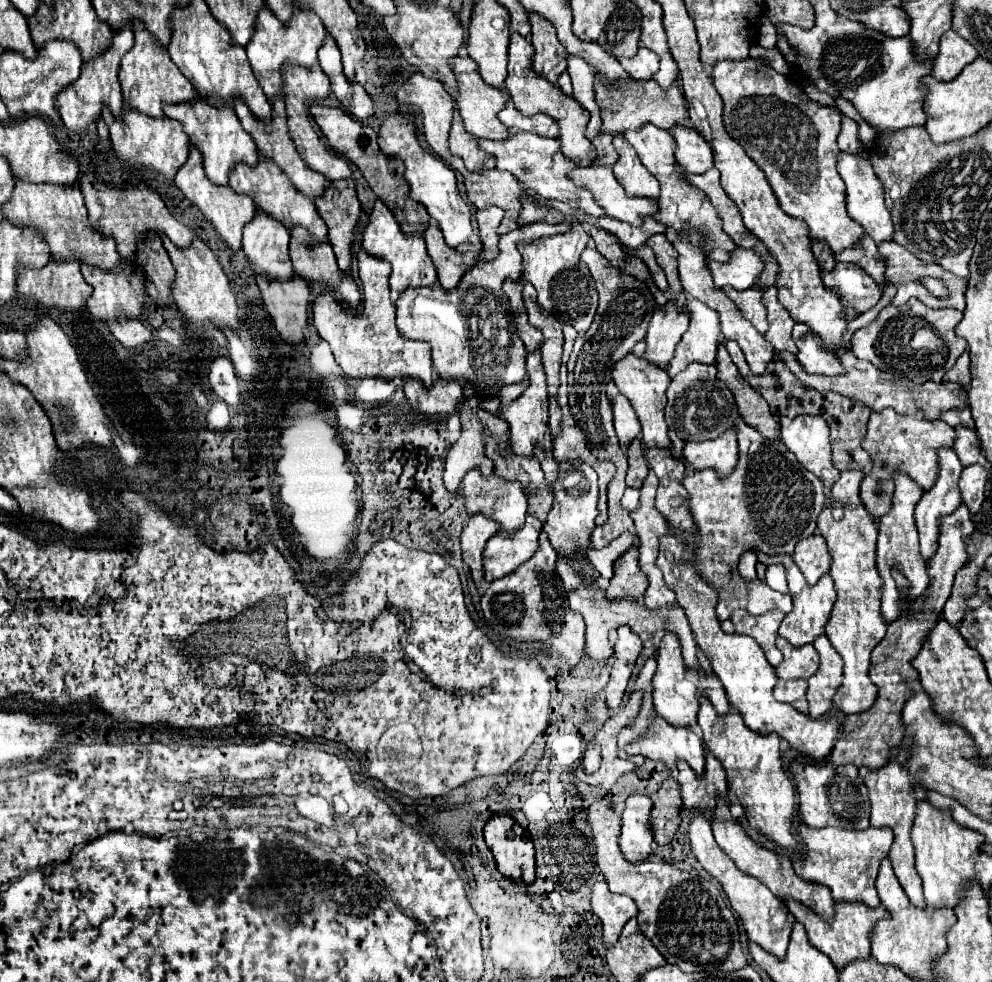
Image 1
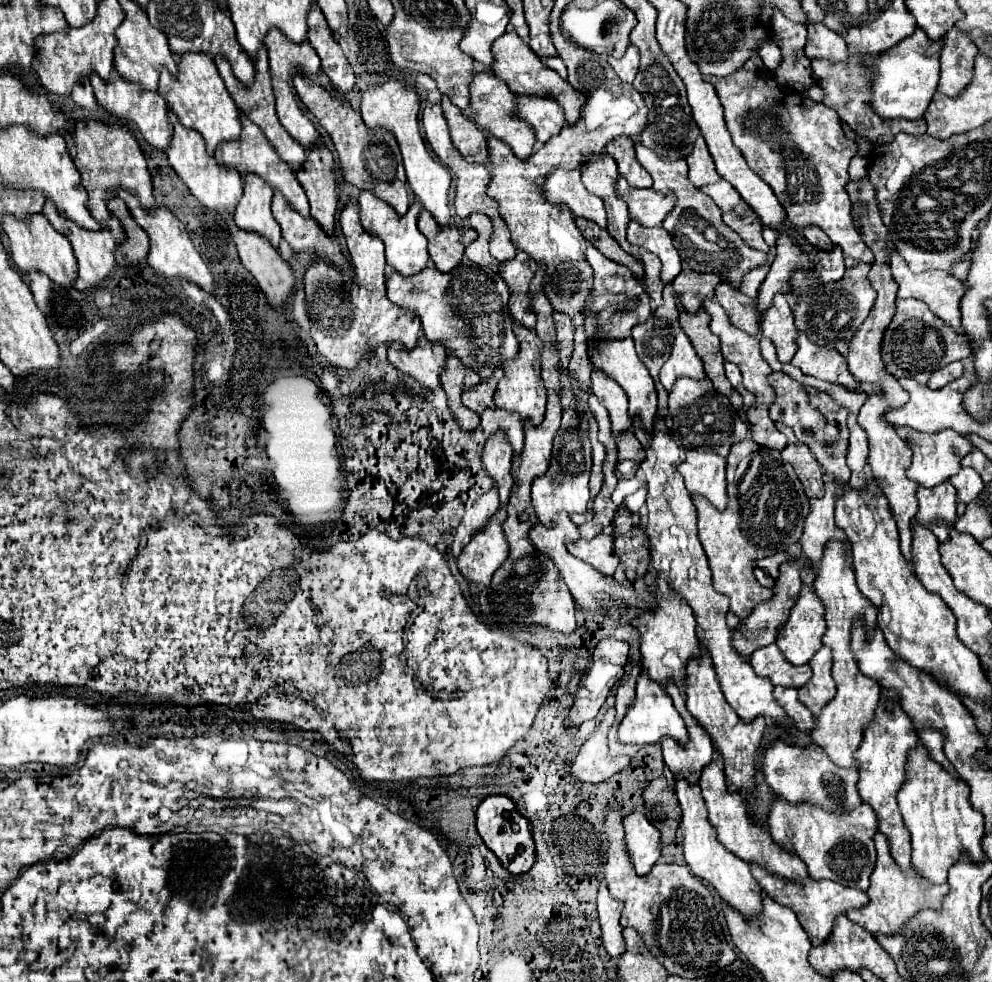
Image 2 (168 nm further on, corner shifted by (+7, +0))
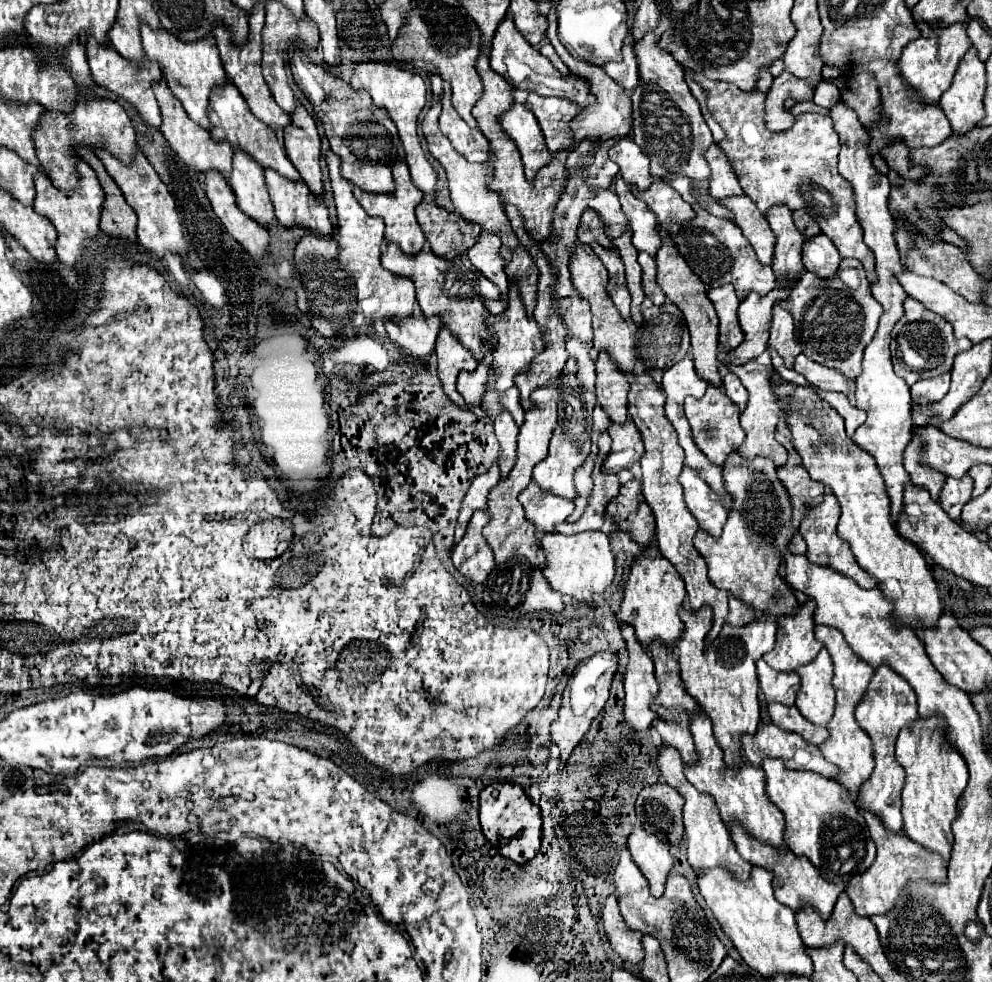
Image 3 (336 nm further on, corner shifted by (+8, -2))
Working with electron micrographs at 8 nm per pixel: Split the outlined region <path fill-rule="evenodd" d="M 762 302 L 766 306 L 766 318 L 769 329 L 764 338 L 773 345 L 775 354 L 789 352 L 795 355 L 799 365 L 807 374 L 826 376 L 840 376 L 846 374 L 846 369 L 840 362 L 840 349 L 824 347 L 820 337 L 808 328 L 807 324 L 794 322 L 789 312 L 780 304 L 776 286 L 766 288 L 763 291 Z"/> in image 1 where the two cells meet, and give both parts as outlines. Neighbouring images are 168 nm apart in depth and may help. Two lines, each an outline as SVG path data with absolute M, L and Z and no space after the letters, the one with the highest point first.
M776 286L764 289L762 302L766 306L766 318L769 323L764 338L773 345L775 354L781 352L798 354L797 345L792 337L795 322L786 308L780 304Z
M796 322L792 337L798 348L795 358L807 374L826 376L846 374L846 369L840 362L841 350L824 347L820 337L808 328L807 324Z

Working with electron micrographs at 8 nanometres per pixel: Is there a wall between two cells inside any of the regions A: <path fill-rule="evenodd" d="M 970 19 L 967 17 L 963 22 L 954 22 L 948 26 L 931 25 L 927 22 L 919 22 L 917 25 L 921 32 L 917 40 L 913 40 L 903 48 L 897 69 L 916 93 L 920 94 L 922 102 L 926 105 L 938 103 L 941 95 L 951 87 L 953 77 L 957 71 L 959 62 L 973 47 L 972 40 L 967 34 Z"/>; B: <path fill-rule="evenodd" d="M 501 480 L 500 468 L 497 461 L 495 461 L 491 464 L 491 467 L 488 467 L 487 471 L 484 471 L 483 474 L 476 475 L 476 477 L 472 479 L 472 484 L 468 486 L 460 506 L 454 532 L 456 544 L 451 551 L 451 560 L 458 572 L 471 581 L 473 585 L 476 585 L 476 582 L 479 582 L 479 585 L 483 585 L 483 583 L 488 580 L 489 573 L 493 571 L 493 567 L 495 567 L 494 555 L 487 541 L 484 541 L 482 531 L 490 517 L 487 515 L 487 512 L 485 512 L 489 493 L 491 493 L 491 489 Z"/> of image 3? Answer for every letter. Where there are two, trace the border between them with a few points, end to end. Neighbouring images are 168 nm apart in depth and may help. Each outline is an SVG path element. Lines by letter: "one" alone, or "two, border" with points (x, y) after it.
A: one
B: two, border (484, 509), (478, 509), (469, 518), (464, 533), (456, 540)

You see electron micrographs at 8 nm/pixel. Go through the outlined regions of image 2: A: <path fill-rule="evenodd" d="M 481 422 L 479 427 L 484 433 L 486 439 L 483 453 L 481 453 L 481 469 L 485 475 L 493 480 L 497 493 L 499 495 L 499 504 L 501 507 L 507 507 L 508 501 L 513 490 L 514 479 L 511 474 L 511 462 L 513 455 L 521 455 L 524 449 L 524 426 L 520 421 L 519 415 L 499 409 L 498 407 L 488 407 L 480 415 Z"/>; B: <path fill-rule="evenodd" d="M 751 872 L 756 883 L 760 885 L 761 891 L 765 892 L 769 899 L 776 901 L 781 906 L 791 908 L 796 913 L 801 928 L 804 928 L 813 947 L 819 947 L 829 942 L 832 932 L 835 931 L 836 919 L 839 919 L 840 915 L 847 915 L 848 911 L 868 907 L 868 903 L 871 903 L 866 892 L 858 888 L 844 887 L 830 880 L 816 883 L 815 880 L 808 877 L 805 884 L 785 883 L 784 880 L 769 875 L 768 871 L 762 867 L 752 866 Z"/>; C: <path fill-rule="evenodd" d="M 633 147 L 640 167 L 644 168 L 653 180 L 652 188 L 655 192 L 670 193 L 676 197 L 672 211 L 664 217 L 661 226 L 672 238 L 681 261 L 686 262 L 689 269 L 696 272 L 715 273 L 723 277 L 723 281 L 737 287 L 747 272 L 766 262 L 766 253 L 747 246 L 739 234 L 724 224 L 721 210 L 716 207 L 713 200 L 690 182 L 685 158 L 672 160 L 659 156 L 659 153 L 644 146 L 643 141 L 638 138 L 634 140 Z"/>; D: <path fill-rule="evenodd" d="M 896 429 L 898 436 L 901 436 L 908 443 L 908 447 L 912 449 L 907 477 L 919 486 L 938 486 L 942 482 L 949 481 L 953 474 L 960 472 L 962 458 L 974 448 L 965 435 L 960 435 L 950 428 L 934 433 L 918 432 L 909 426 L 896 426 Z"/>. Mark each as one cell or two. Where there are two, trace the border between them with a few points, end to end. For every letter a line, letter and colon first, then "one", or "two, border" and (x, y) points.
A: two, border (486, 440), (492, 438), (499, 431), (507, 440), (513, 454)
B: one
C: one
D: one

